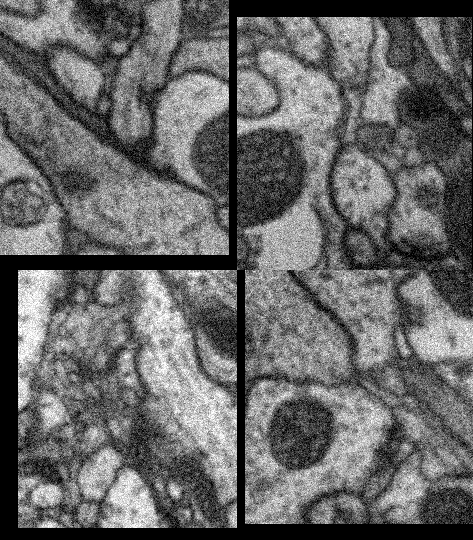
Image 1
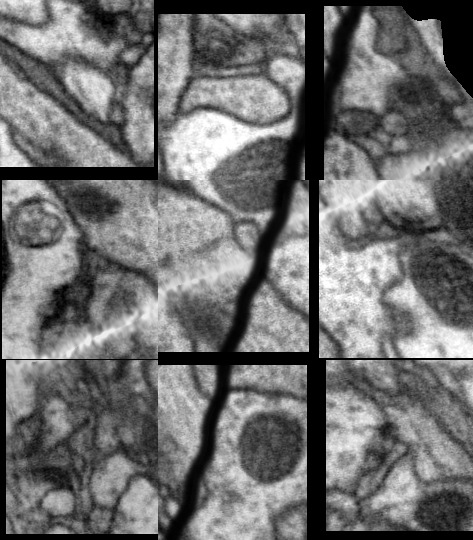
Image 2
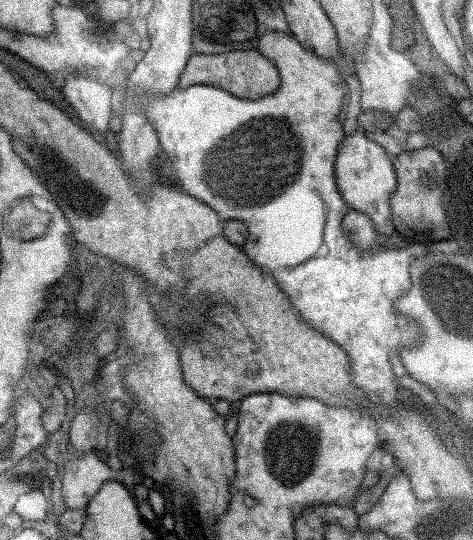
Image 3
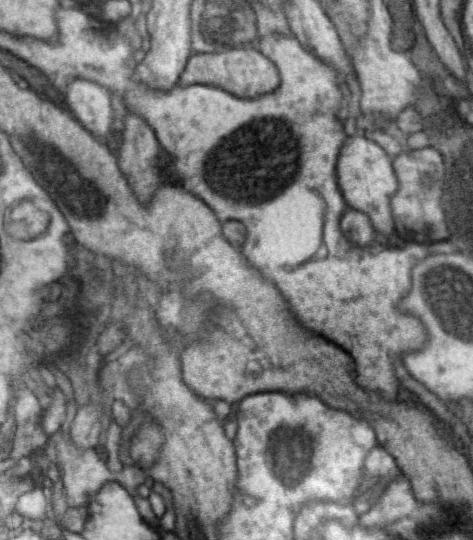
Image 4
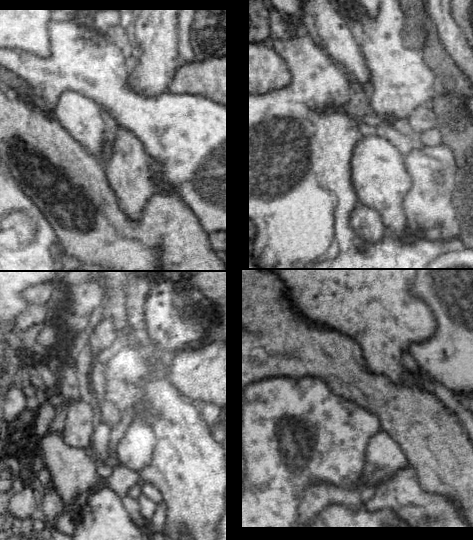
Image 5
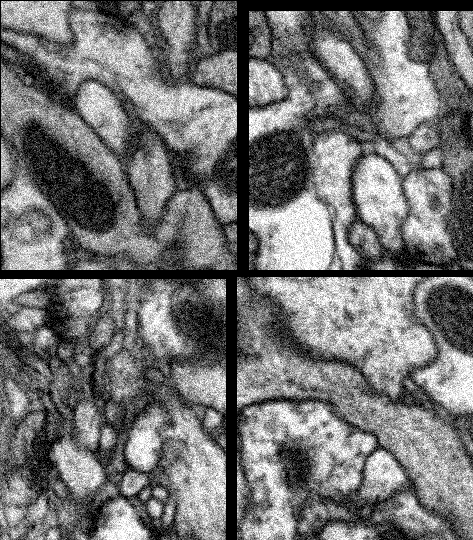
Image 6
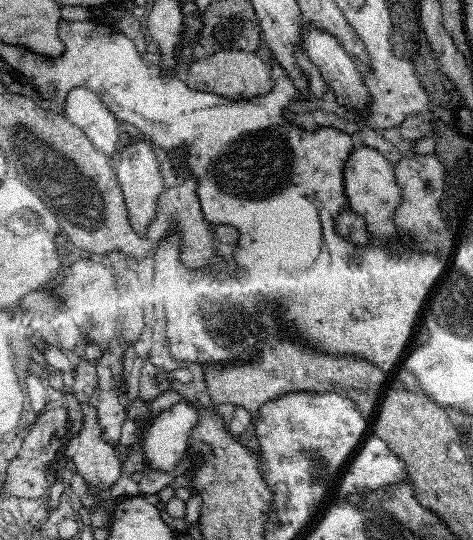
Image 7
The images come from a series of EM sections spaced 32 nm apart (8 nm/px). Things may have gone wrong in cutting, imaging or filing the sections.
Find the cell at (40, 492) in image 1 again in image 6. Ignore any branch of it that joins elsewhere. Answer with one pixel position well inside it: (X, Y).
(38, 512)

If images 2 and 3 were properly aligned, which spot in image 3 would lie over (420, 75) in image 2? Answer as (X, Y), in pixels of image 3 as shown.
(428, 70)

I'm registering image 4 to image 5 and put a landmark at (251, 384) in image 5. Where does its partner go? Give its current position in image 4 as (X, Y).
(246, 397)

